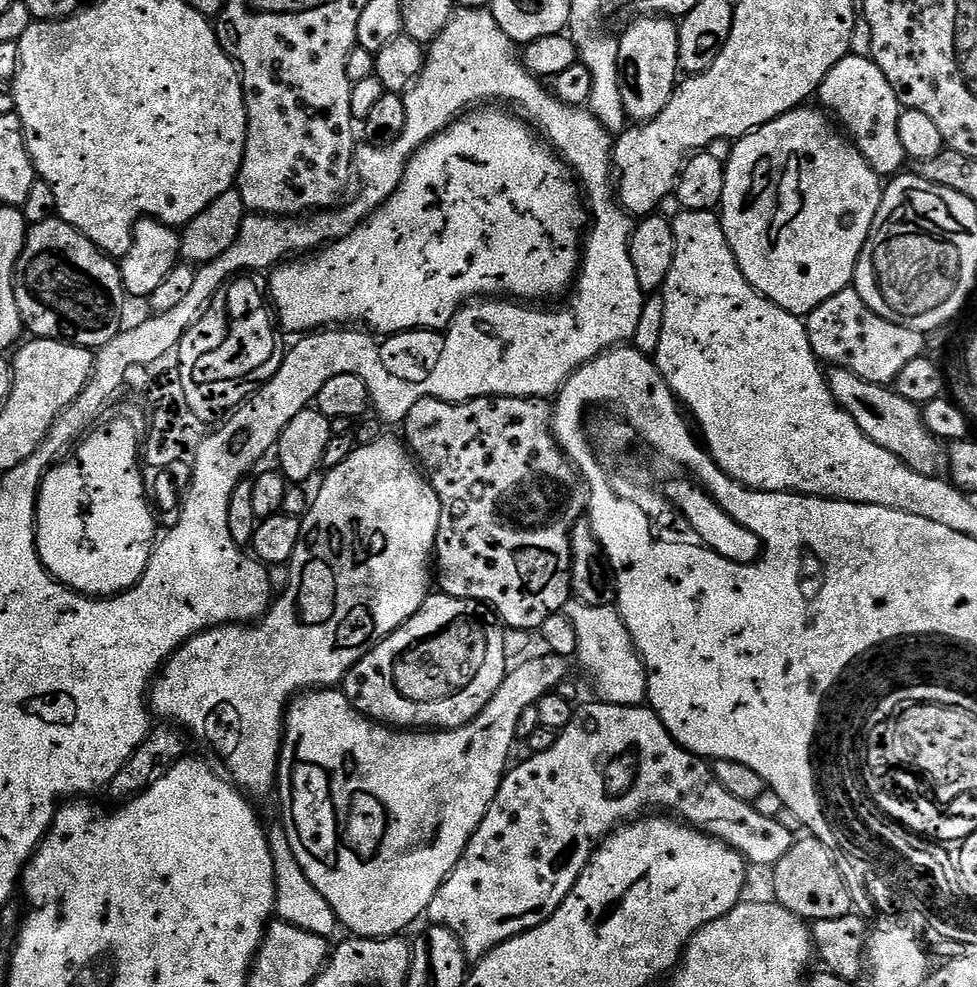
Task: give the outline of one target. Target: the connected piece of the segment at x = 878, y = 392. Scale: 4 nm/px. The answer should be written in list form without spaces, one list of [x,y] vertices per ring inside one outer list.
[[[829,367],[826,375],[828,389],[832,391],[836,404],[846,410],[846,414],[850,414],[854,422],[858,422],[858,430],[862,430],[862,434],[866,434],[870,442],[882,446],[882,450],[890,450],[890,454],[906,462],[906,466],[918,470],[918,474],[941,475],[942,465],[946,460],[946,448],[926,426],[921,405],[902,398],[895,387],[866,382],[866,378],[858,378],[858,374],[845,368]]]

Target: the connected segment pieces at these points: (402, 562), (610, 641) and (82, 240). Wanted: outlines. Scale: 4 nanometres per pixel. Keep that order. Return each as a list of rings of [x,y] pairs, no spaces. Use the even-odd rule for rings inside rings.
[[[381,438],[379,440],[375,440],[374,442],[370,442],[369,444],[359,445],[354,451],[350,453],[350,455],[346,458],[346,462],[342,462],[337,468],[331,469],[327,473],[328,477],[324,480],[324,485],[321,486],[320,489],[317,490],[316,496],[311,497],[308,511],[304,513],[302,517],[302,535],[300,537],[300,541],[298,542],[298,546],[294,550],[294,554],[292,555],[292,559],[290,563],[287,565],[288,568],[288,589],[285,590],[284,593],[277,595],[275,599],[273,599],[269,609],[264,613],[263,616],[260,617],[259,620],[249,623],[247,626],[242,624],[222,624],[218,628],[208,628],[205,632],[197,632],[195,636],[191,636],[183,646],[175,652],[170,659],[168,659],[167,664],[164,665],[163,668],[160,669],[151,689],[150,689],[150,708],[153,713],[164,722],[171,722],[173,725],[179,726],[184,729],[185,733],[197,736],[198,739],[201,740],[204,744],[209,744],[210,747],[213,748],[214,751],[220,755],[220,760],[222,763],[228,767],[227,775],[231,777],[233,781],[249,797],[257,798],[256,796],[268,796],[273,795],[274,789],[278,784],[278,769],[280,766],[280,741],[284,735],[284,714],[288,711],[288,705],[290,701],[309,691],[309,690],[328,690],[333,686],[339,685],[341,681],[344,679],[344,675],[348,673],[351,668],[354,667],[360,661],[360,659],[366,655],[370,650],[374,650],[374,646],[378,646],[385,638],[387,638],[391,632],[394,630],[398,630],[407,620],[413,616],[414,614],[418,614],[418,610],[420,607],[424,605],[426,602],[426,598],[430,594],[430,588],[428,588],[428,571],[433,571],[434,568],[434,553],[436,551],[436,535],[438,534],[438,526],[440,525],[440,515],[442,514],[442,506],[440,505],[440,499],[438,498],[438,494],[432,488],[432,484],[429,482],[427,475],[418,467],[417,461],[414,459],[411,451],[399,439],[396,440],[387,440],[387,438]]]
[[[572,598],[562,609],[564,616],[574,626],[574,634],[578,636],[575,663],[580,663],[580,668],[592,679],[592,688],[596,691],[595,699],[605,704],[630,706],[639,708],[648,698],[648,672],[644,668],[644,660],[640,651],[634,646],[630,638],[630,630],[626,630],[626,622],[622,622],[620,612],[611,603],[602,606],[590,606],[586,602]]]
[[[53,218],[41,224],[33,224],[29,227],[28,237],[24,240],[24,249],[16,263],[16,297],[18,298],[18,310],[22,314],[22,322],[24,323],[25,329],[29,333],[32,332],[31,335],[33,337],[42,340],[65,340],[67,344],[76,344],[79,348],[99,350],[105,344],[109,344],[122,330],[120,319],[124,316],[126,293],[124,291],[124,283],[120,277],[119,263],[113,257],[107,256],[105,252],[101,252],[99,248],[95,248],[77,228],[70,226],[65,220],[59,218]]]

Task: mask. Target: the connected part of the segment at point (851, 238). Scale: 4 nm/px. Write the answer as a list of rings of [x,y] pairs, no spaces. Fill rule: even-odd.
[[[801,106],[795,108],[793,112],[782,114],[766,122],[762,127],[755,128],[754,131],[741,136],[733,143],[730,158],[724,165],[724,189],[718,209],[720,224],[724,227],[726,234],[726,242],[730,242],[730,250],[734,250],[736,264],[750,282],[750,286],[754,286],[760,291],[761,296],[765,296],[770,302],[782,306],[782,310],[801,318],[807,318],[815,308],[822,306],[822,302],[826,302],[826,298],[834,298],[834,294],[838,294],[855,281],[858,258],[866,246],[866,238],[870,234],[872,223],[880,209],[882,195],[881,176],[873,170],[870,162],[866,162],[866,158],[857,150],[851,139],[843,131],[838,130],[837,125],[819,107],[816,107],[817,109],[808,107],[812,106]]]

